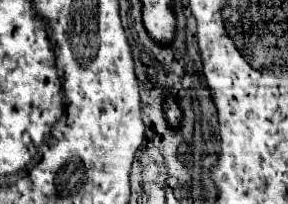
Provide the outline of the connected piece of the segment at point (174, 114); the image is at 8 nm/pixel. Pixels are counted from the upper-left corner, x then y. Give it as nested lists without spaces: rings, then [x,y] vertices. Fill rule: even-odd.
[[[166,97],[164,109],[166,109],[166,119],[168,119],[168,123],[176,127],[176,125],[180,123],[180,119],[182,119],[182,111],[180,111],[178,105],[174,103],[174,97]]]

